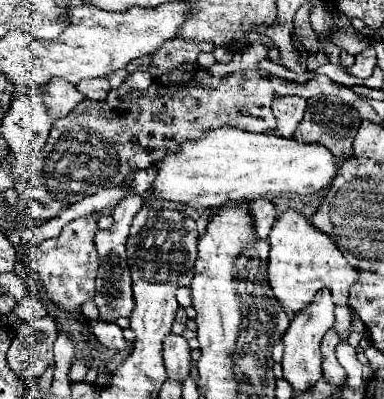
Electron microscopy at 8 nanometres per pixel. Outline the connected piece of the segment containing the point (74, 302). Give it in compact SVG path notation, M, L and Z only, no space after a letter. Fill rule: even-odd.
M81 217L81 219L75 219L71 223L67 223L61 231L59 237L55 239L47 239L47 241L41 241L33 251L31 251L31 273L35 275L33 277L33 283L41 285L43 291L47 293L47 299L51 303L55 303L59 309L67 311L67 313L73 313L77 311L83 303L91 301L95 297L95 273L97 273L97 265L99 265L99 259L97 259L97 253L95 253L95 233L99 231L97 227L97 219L95 217Z

